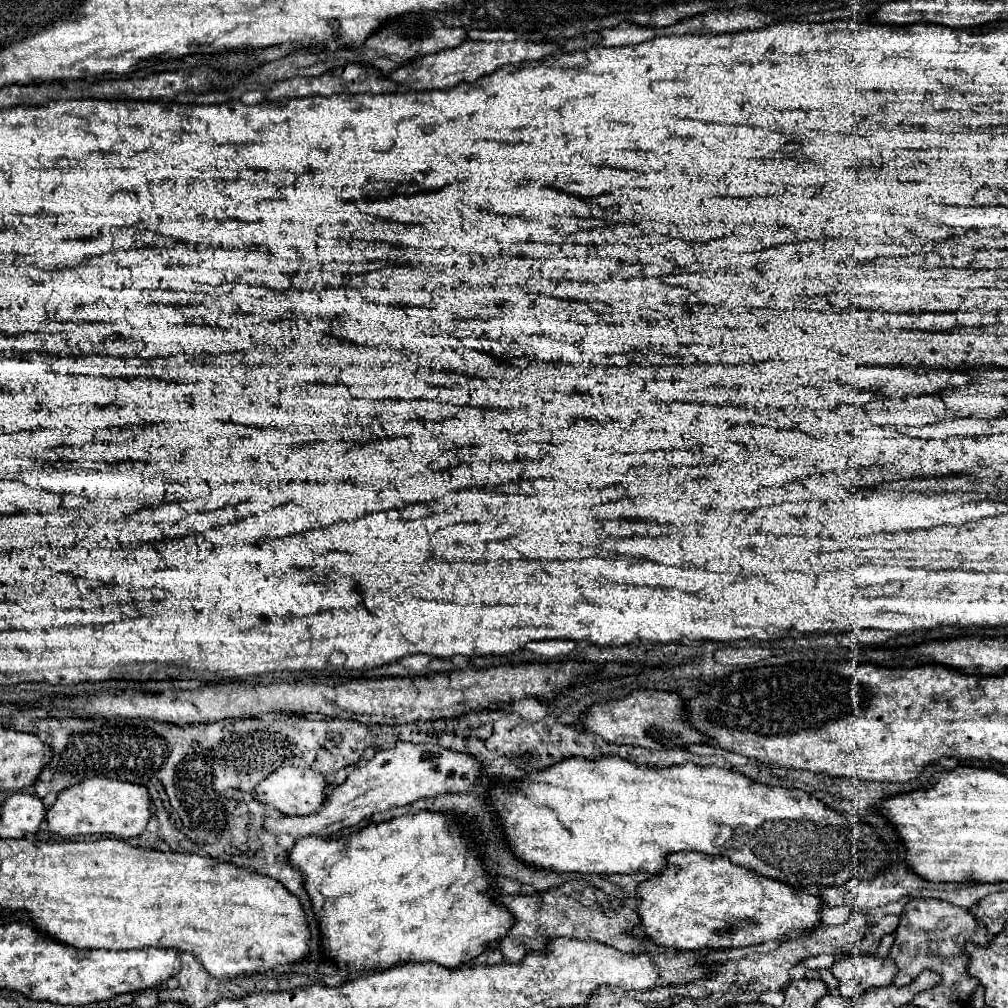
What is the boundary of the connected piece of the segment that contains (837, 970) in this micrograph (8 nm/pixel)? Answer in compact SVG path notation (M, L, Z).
M856 955L834 961L830 971L838 979L840 995L848 999L858 999L866 989L890 985L894 975L898 973L898 967L888 957L882 959L874 955Z

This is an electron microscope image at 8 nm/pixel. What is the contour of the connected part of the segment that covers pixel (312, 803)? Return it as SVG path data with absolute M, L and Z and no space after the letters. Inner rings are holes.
M280 767L274 773L270 773L258 787L256 787L256 799L268 805L274 805L284 815L310 815L322 809L326 803L326 789L328 783L322 773L314 769L302 769L302 767Z

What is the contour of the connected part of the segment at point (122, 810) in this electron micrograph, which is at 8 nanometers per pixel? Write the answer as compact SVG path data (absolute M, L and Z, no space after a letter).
M90 777L58 795L56 803L48 809L48 831L60 837L116 835L120 839L134 839L144 833L154 815L150 805L152 799L146 785L108 777Z

